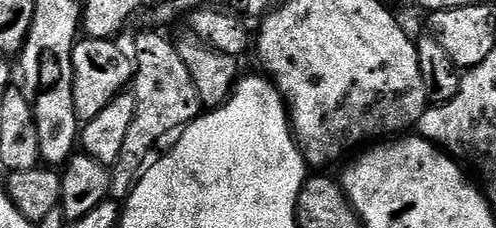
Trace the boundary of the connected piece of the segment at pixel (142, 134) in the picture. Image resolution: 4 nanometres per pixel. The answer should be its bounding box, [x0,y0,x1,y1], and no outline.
[110,31,200,203]

